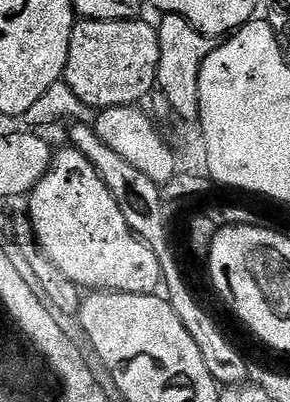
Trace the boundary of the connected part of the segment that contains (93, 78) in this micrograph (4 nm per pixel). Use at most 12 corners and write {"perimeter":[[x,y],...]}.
{"perimeter":[[141,17],[81,19],[63,82],[90,109],[156,88],[159,37]]}

